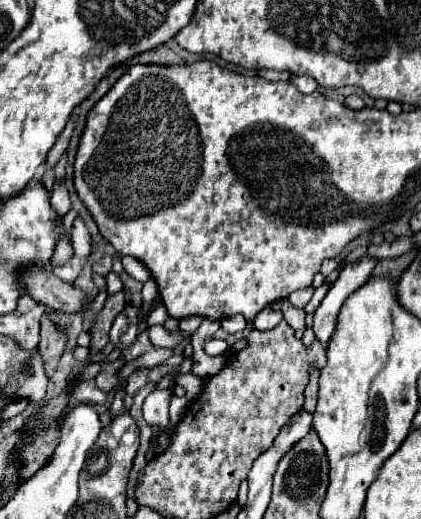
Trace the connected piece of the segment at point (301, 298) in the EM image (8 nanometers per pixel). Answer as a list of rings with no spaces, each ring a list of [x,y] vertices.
[[[312,285],[310,287],[304,287],[304,289],[298,289],[298,291],[294,291],[290,295],[290,303],[292,305],[298,305],[298,307],[306,307],[308,301],[312,299],[312,295],[314,295],[314,287]]]

